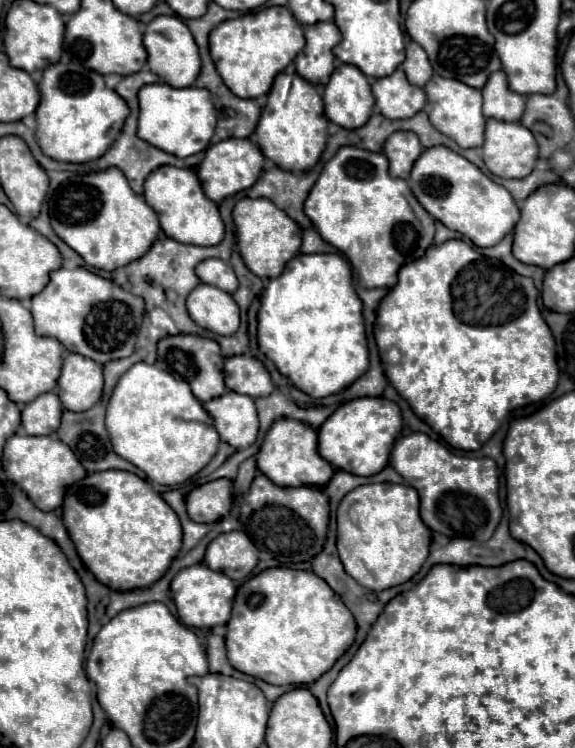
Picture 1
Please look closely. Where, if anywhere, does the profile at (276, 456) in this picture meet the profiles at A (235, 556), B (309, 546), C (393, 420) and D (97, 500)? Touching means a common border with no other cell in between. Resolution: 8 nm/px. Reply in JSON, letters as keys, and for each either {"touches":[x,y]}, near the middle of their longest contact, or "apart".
{"A":"apart","B":{"touches":[288,486]},"C":{"touches":[322,455]},"D":"apart"}

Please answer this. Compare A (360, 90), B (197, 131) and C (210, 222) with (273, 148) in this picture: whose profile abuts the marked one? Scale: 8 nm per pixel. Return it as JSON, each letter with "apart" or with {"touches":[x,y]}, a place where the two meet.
{"A":{"touches":[323,107]},"B":"apart","C":"apart"}

